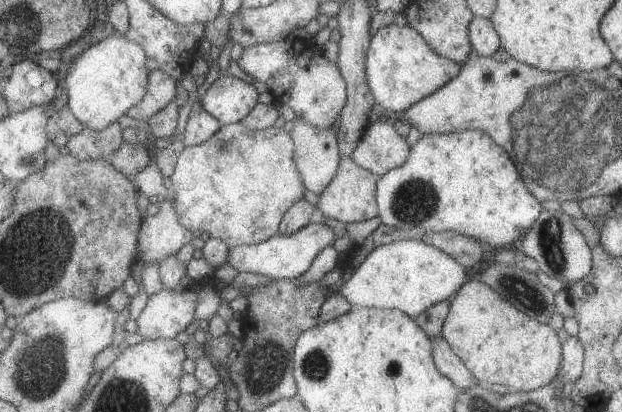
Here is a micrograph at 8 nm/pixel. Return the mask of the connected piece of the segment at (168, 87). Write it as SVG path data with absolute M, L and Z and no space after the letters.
M163 70L150 72L150 80L147 95L135 107L132 107L126 115L148 121L150 117L165 109L177 97L177 80Z

